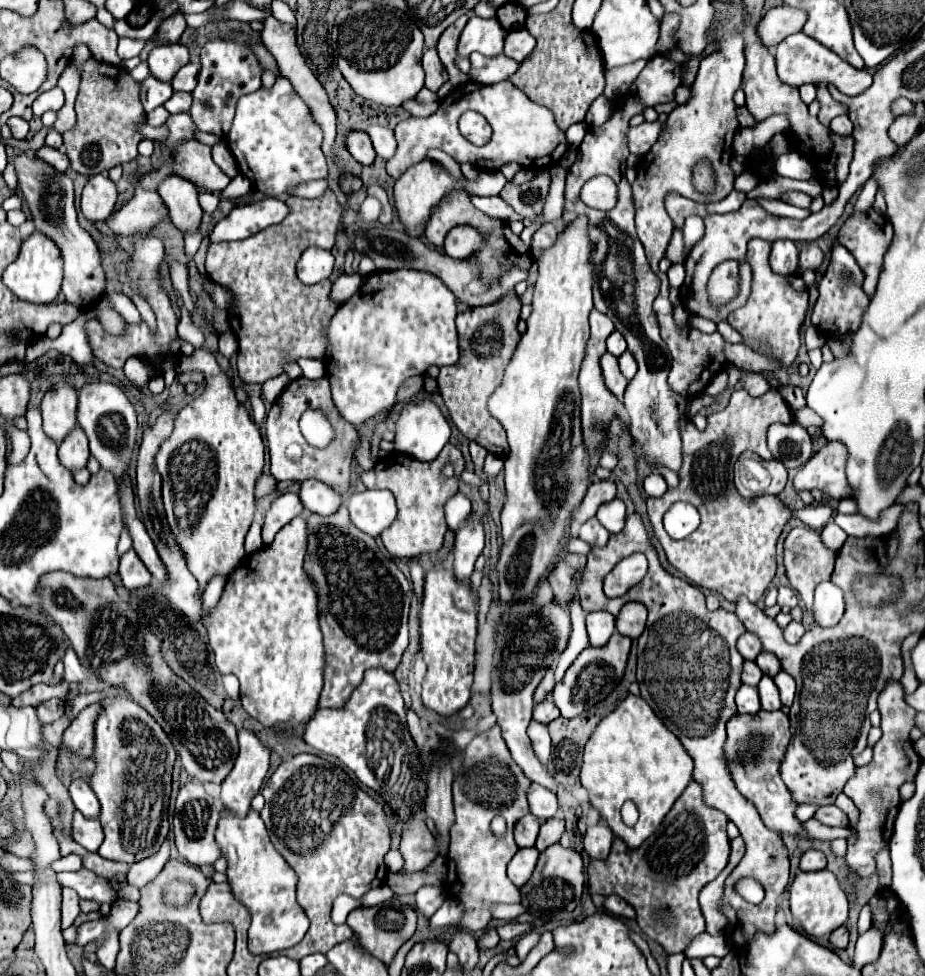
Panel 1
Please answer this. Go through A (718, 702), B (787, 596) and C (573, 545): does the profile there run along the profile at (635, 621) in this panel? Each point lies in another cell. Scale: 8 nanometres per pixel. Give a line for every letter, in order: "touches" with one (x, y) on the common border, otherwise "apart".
A: touches (644, 607)
B: apart
C: apart

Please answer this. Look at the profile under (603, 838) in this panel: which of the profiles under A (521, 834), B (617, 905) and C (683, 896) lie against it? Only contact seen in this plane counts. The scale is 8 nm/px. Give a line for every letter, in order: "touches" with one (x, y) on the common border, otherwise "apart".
A: apart
B: apart
C: touches (608, 854)

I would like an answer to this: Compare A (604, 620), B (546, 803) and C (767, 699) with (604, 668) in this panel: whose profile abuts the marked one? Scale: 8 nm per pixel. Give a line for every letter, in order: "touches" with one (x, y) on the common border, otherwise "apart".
A: touches (603, 645)
B: apart
C: apart

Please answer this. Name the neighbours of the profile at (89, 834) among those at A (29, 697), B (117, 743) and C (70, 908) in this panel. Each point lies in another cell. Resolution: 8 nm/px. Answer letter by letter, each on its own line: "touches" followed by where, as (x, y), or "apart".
A: apart
B: touches (103, 833)
C: apart

